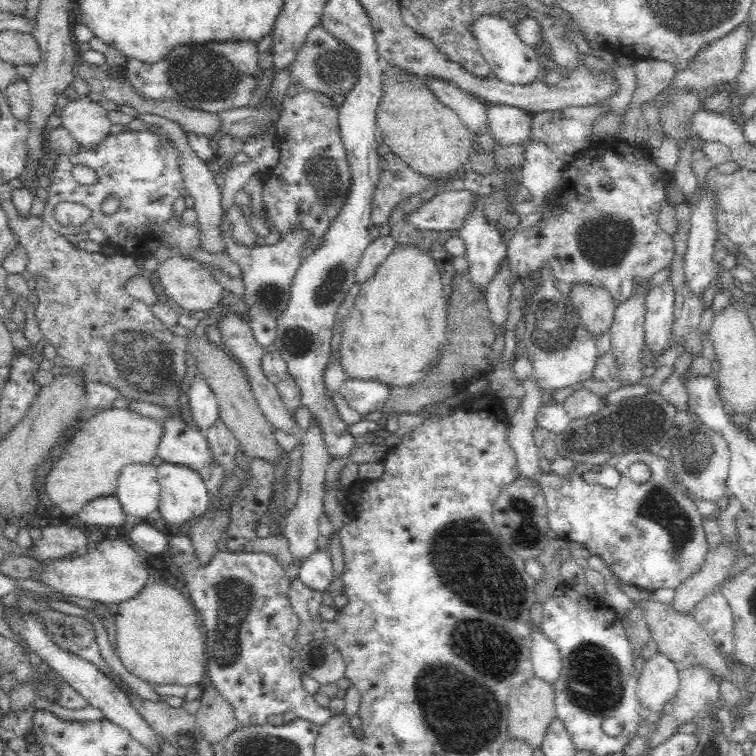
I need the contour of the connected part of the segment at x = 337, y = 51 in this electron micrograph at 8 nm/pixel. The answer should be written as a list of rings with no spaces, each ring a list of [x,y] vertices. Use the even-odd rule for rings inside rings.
[[[321,25],[312,28],[302,49],[298,52],[289,72],[289,86],[302,88],[303,92],[309,94],[320,94],[329,100],[334,96],[342,94],[348,98],[356,84],[360,82],[362,68],[362,57],[360,53],[350,46],[335,39],[334,34],[328,32]]]

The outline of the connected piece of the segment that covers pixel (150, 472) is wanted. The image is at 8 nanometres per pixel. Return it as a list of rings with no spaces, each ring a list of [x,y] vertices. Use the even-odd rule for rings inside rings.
[[[156,463],[124,467],[113,495],[126,514],[147,518],[159,506],[160,485]]]

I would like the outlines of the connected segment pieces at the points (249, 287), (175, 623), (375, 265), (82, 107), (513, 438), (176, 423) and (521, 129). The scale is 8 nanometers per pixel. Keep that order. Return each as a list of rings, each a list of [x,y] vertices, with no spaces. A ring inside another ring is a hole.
[[[226,230],[225,241],[231,261],[240,269],[240,283],[244,286],[244,292],[242,292],[242,299],[240,300],[245,306],[241,312],[241,316],[244,318],[244,322],[248,323],[250,333],[252,333],[252,337],[254,337],[258,345],[261,347],[272,346],[277,335],[278,319],[282,316],[282,313],[287,310],[288,306],[290,306],[291,288],[295,283],[296,273],[303,263],[302,258],[300,258],[300,256],[302,256],[302,253],[300,253],[300,242],[302,242],[302,239],[294,234],[273,245],[254,246],[251,248],[244,244],[237,243],[237,241],[233,239],[233,234]]]
[[[150,584],[137,597],[119,603],[115,619],[119,646],[116,653],[129,672],[151,685],[180,684],[188,687],[202,682],[208,669],[206,636],[198,610],[182,592],[168,584]]]
[[[387,233],[375,241],[371,241],[368,248],[364,251],[363,257],[355,272],[355,279],[360,284],[360,287],[376,276],[380,265],[383,265],[394,251],[394,241],[392,241],[392,237],[388,236]]]
[[[88,97],[69,100],[60,114],[61,127],[68,130],[81,148],[100,144],[110,135],[111,120],[107,111]]]
[[[532,377],[525,380],[524,396],[518,400],[518,408],[508,418],[504,428],[504,441],[514,451],[519,464],[519,473],[534,480],[539,478],[539,450],[534,438],[534,431],[539,426],[537,414],[543,405],[538,389],[532,383]]]
[[[178,417],[164,423],[166,432],[159,444],[157,462],[184,466],[196,472],[197,475],[200,475],[202,481],[204,481],[207,492],[214,499],[217,496],[218,486],[220,486],[220,480],[222,480],[225,470],[223,466],[220,466],[218,462],[216,463],[214,461],[214,455],[210,450],[205,435],[196,427],[189,426],[183,419],[178,419]]]
[[[486,103],[491,134],[502,147],[526,143],[532,113],[518,106]]]

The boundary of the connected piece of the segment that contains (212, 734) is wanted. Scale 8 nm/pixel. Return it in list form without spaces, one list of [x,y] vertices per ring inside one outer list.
[[[206,687],[203,695],[199,698],[201,705],[195,714],[196,722],[206,738],[212,742],[222,741],[228,734],[240,724],[231,702],[216,687]]]

